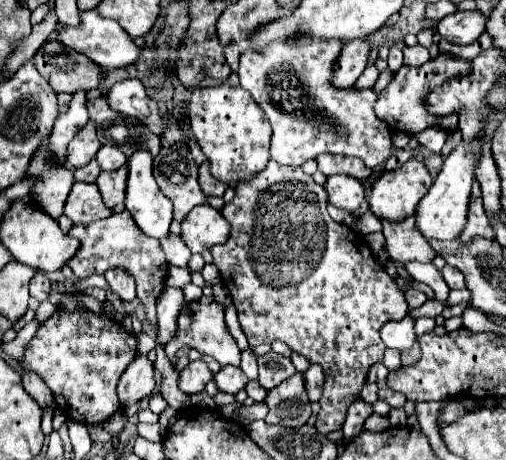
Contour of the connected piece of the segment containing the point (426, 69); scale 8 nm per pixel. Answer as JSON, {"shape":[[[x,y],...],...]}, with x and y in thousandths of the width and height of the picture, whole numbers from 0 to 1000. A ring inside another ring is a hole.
{"shape":[[[866,115],[866,124],[850,128],[846,137],[830,141],[830,146],[806,146],[806,141],[794,141],[775,176],[767,180],[767,189],[747,207],[747,220],[743,220],[743,250],[763,263],[775,280],[783,285],[798,285],[798,289],[830,289],[838,285],[842,276],[874,276],[881,285],[897,285],[901,272],[905,272],[905,250],[893,246],[889,254],[858,254],[850,250],[842,235],[844,204],[874,185],[877,176],[893,172],[893,167],[909,167],[909,163],[925,163],[933,154],[933,133],[929,128],[909,128],[909,124],[897,124],[897,120],[881,120],[881,115]]]}

